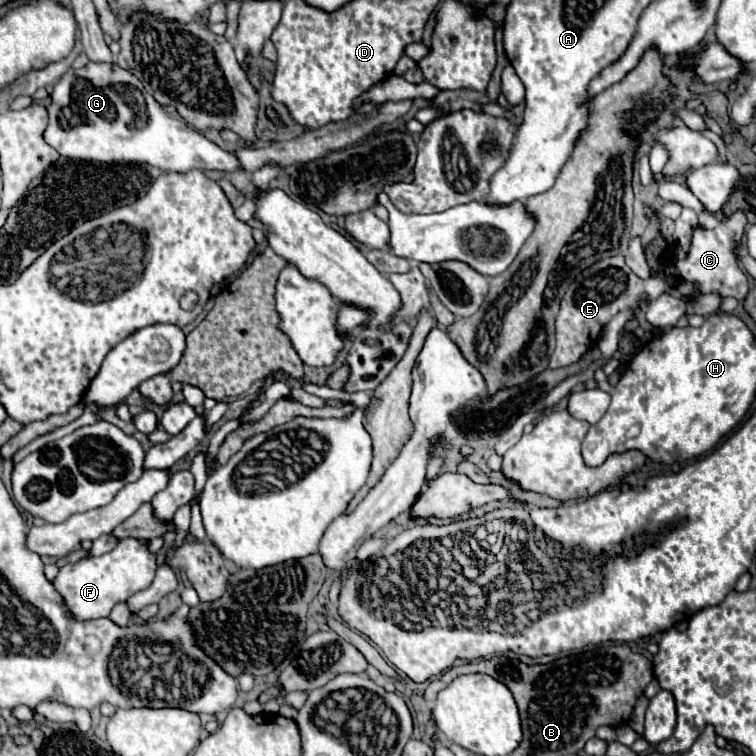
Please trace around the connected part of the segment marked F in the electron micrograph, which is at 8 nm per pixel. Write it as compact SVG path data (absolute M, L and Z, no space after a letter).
M125 538L119 540L115 550L103 556L83 558L63 566L53 584L61 592L61 596L67 598L67 608L77 620L91 620L99 616L109 616L115 602L127 600L137 590L145 590L153 582L155 570L155 556L147 550L147 544L135 538Z

